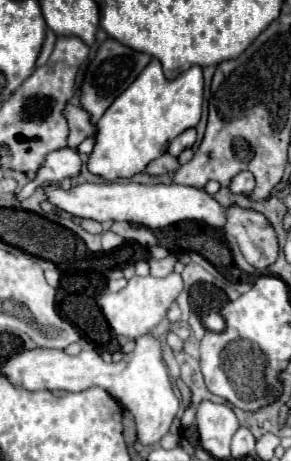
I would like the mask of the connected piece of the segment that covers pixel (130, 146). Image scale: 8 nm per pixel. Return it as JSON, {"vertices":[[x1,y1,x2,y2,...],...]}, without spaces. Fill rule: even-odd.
{"vertices":[[152,58,150,64,140,72,140,78,112,102,96,124,96,146,90,154,88,170,102,176,104,180,130,178,140,174,150,160,166,154,168,144,188,128,194,128,200,122,202,110,202,68,192,66,174,80,168,80,162,72,158,58]]}

